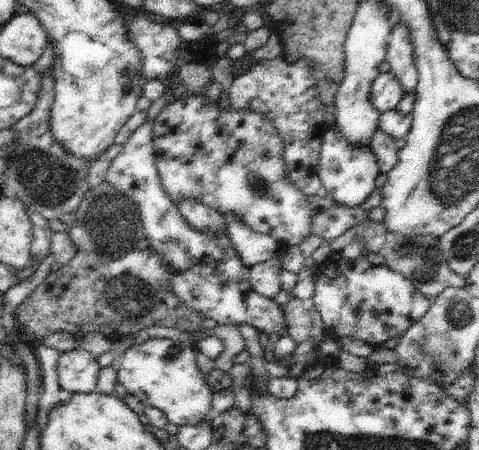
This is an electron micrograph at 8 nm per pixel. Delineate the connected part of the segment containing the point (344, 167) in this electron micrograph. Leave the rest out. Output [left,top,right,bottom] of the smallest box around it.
[318,129,380,207]

